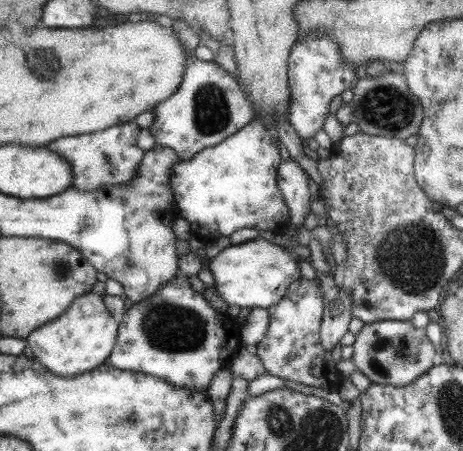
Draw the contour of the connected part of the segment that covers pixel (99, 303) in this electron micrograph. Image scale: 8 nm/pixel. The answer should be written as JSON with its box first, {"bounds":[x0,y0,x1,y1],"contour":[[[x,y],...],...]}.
{"bounds":[25,292,118,378],"contour":[[[89,292],[77,297],[66,312],[61,314],[61,318],[41,326],[35,330],[35,334],[31,334],[31,338],[25,338],[25,342],[37,362],[47,371],[65,378],[75,377],[98,368],[110,356],[118,338],[117,321],[106,309],[104,296]]]}

